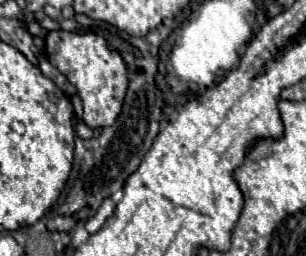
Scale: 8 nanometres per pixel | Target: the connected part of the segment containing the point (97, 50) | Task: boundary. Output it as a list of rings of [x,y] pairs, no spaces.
[[[51,31],[47,35],[49,61],[69,79],[83,101],[83,121],[87,127],[109,127],[121,113],[127,91],[127,67],[117,51],[111,51],[103,37],[95,33]]]

